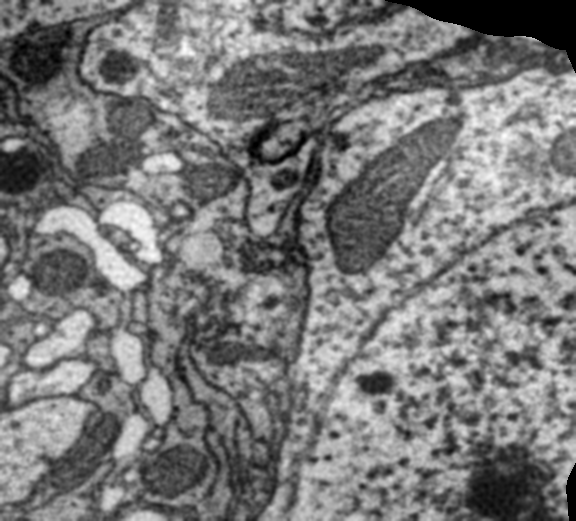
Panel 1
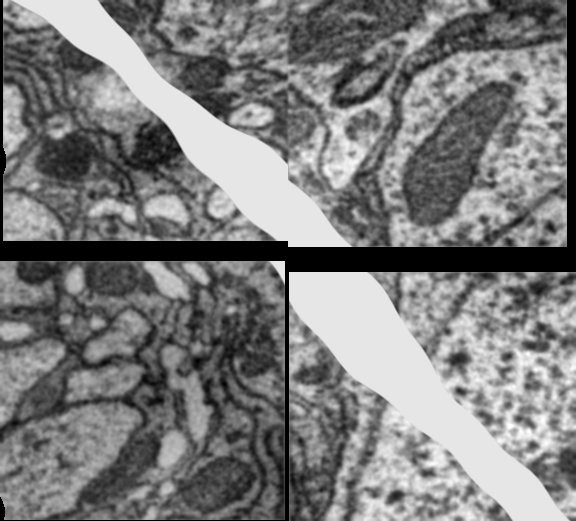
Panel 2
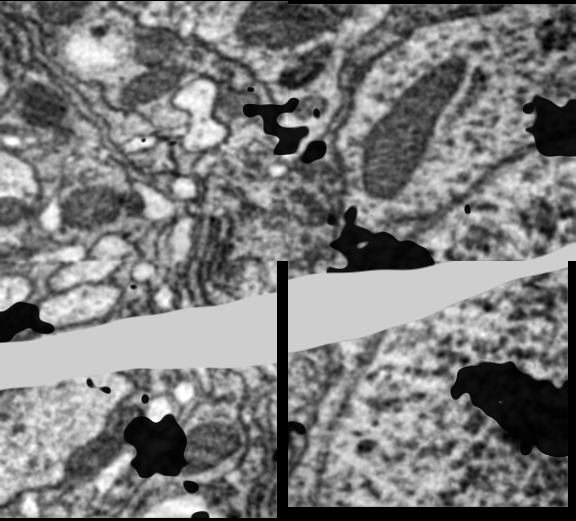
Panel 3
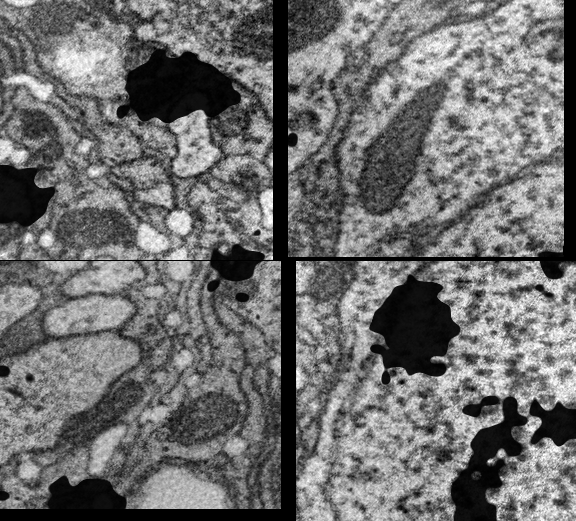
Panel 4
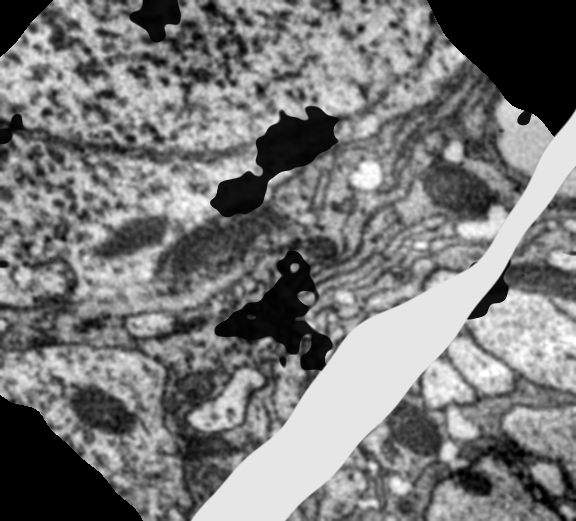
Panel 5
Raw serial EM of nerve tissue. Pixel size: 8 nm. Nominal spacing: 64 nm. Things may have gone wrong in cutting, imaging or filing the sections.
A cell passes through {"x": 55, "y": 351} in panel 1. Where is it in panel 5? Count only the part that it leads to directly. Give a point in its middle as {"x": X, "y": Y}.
{"x": 441, "y": 385}

